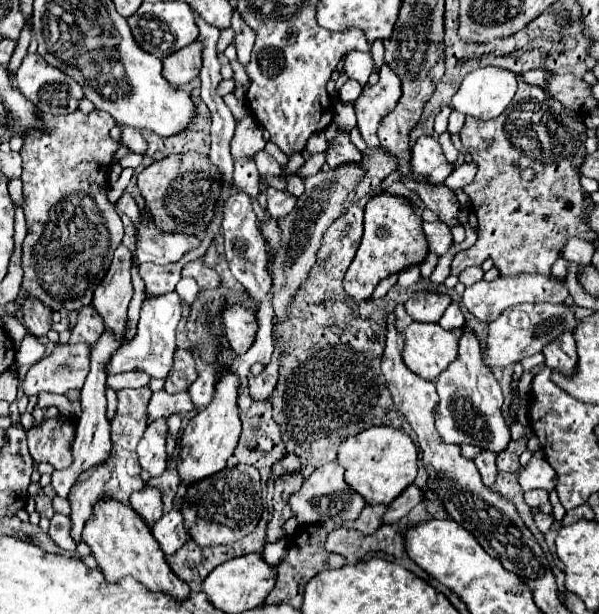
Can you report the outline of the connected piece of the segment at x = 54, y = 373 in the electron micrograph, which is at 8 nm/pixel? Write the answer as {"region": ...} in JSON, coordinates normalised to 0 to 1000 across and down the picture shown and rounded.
{"region":[[[97,559],[80,581],[67,585],[60,594],[50,598],[37,621],[37,634],[47,647],[63,643],[67,637],[110,640],[120,634],[135,635],[147,611],[147,598],[150,562]]]}

